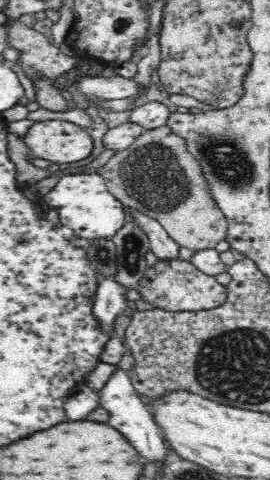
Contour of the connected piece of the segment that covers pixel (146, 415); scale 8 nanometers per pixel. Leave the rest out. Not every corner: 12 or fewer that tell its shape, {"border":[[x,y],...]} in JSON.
{"border":[[118,364],[100,394],[108,422],[144,459],[167,446],[147,401]]}

